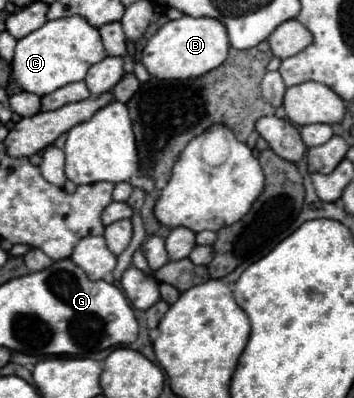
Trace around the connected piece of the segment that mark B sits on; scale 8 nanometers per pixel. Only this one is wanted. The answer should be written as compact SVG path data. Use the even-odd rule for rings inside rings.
M181 16L179 20L169 20L161 26L155 36L147 42L141 62L151 76L161 80L187 80L197 78L217 66L221 66L229 52L227 28L221 20L215 18L193 18Z

